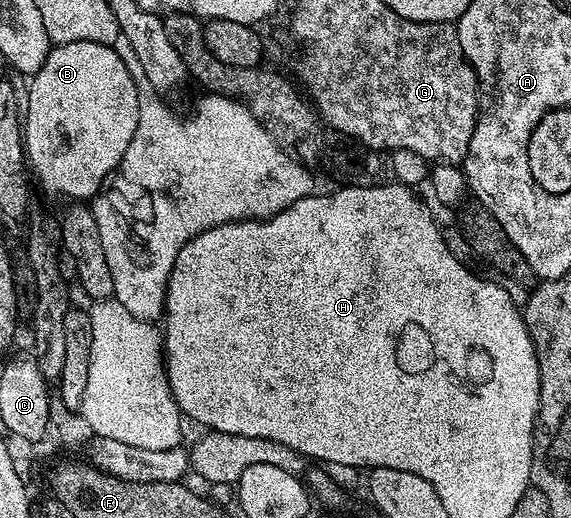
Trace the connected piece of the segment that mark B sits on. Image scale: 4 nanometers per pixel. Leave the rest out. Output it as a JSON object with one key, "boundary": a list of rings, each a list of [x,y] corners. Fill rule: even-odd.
{"boundary":[[[77,41],[76,43],[64,43],[54,45],[51,48],[48,59],[44,59],[44,67],[29,78],[30,90],[24,93],[24,144],[26,146],[26,160],[31,174],[42,184],[42,189],[46,193],[51,193],[54,197],[71,197],[69,200],[74,203],[86,203],[98,196],[100,190],[107,184],[108,178],[117,170],[124,159],[124,151],[128,151],[128,143],[132,143],[132,135],[136,135],[136,123],[138,122],[138,107],[140,96],[138,97],[138,85],[134,82],[134,77],[130,74],[130,69],[126,66],[124,58],[118,54],[119,50],[113,45],[104,43],[92,43],[91,41]]]}

